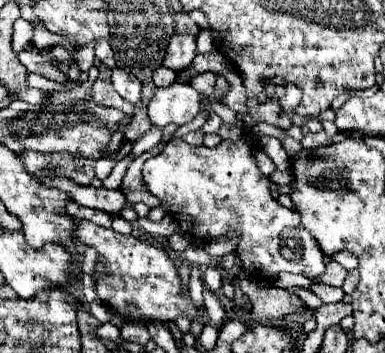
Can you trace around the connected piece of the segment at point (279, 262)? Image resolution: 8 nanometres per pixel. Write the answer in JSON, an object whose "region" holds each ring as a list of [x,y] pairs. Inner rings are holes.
{"region":[[[242,135],[238,141],[220,141],[216,147],[194,147],[184,141],[178,141],[176,137],[170,139],[164,147],[164,151],[144,163],[144,183],[148,185],[150,193],[164,201],[162,209],[172,215],[184,237],[222,237],[230,229],[240,231],[240,243],[236,247],[236,255],[242,261],[242,267],[246,271],[254,271],[254,279],[274,279],[278,273],[296,273],[304,275],[308,279],[318,279],[324,275],[324,255],[318,247],[318,243],[310,237],[310,233],[300,225],[300,215],[296,215],[294,209],[286,209],[278,205],[278,201],[270,195],[270,181],[260,173],[256,167],[256,161],[252,157],[256,149],[256,143],[252,137]]]}

